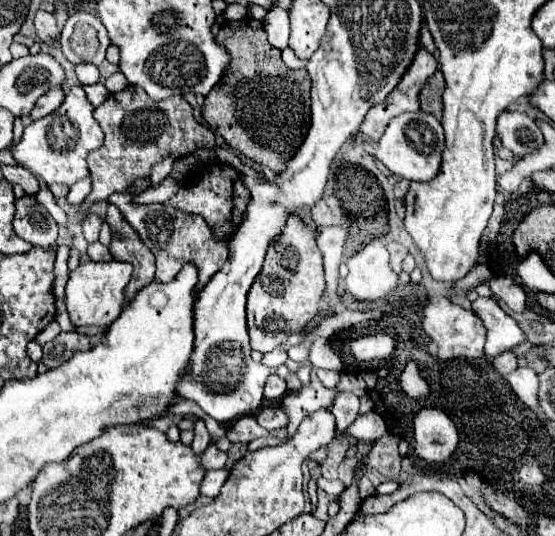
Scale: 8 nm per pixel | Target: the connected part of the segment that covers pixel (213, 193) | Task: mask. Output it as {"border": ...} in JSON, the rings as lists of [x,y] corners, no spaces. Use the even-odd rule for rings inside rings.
{"border":[[[210,162],[204,166],[196,166],[194,172],[190,172],[190,178],[186,178],[180,190],[166,204],[170,204],[178,212],[202,216],[208,222],[208,226],[214,230],[212,232],[214,238],[218,242],[228,242],[236,234],[240,222],[244,220],[248,202],[250,202],[250,192],[242,182],[240,172],[228,164]]]}

